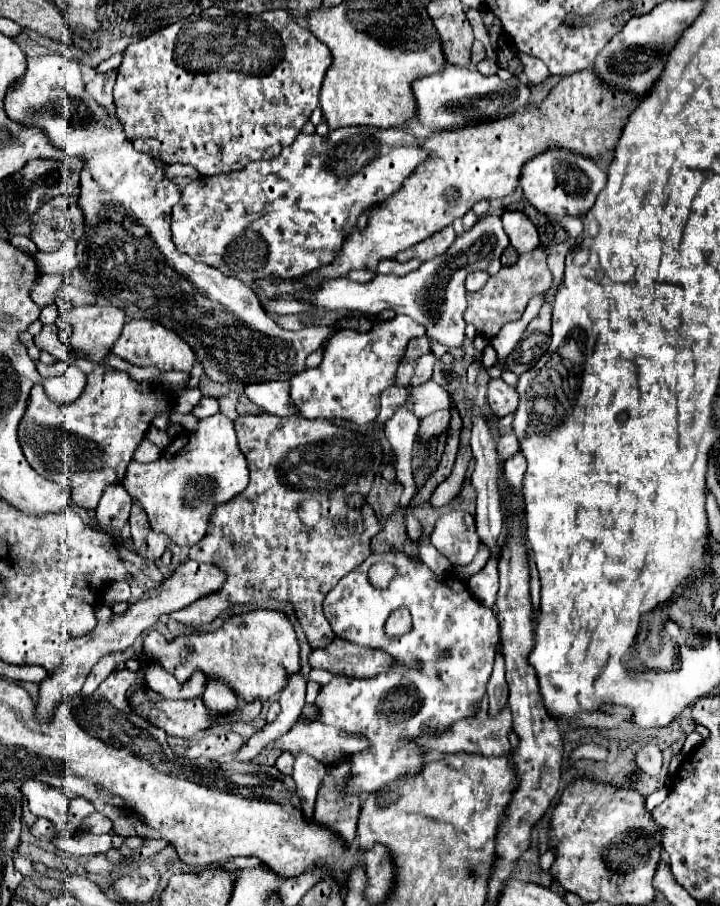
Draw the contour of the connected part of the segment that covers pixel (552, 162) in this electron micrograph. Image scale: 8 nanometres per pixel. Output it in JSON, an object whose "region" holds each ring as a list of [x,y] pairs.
{"region":[[[547,150],[523,166],[521,188],[531,206],[547,216],[583,216],[595,204],[599,190],[607,184],[607,172],[593,160],[569,154],[567,150]]]}

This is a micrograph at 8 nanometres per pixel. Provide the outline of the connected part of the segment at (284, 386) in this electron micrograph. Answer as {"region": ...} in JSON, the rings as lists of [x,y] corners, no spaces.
{"region":[[[261,382],[249,384],[245,388],[245,396],[259,406],[263,412],[273,416],[299,416],[289,396],[289,382]]]}

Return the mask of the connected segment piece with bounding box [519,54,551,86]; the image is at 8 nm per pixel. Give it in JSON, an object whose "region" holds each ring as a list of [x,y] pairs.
{"region":[[[519,54],[519,58],[521,58],[523,66],[525,66],[525,76],[529,78],[529,82],[531,82],[533,86],[543,84],[543,82],[551,76],[549,70],[547,70],[547,66],[545,66],[539,58],[533,58],[533,56],[529,56],[529,54]]]}

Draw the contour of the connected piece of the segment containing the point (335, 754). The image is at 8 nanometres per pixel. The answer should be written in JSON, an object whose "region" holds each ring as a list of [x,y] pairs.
{"region":[[[295,722],[295,726],[281,738],[269,742],[265,750],[281,750],[299,754],[305,752],[321,764],[333,764],[339,758],[367,748],[367,738],[353,736],[321,722]]]}

